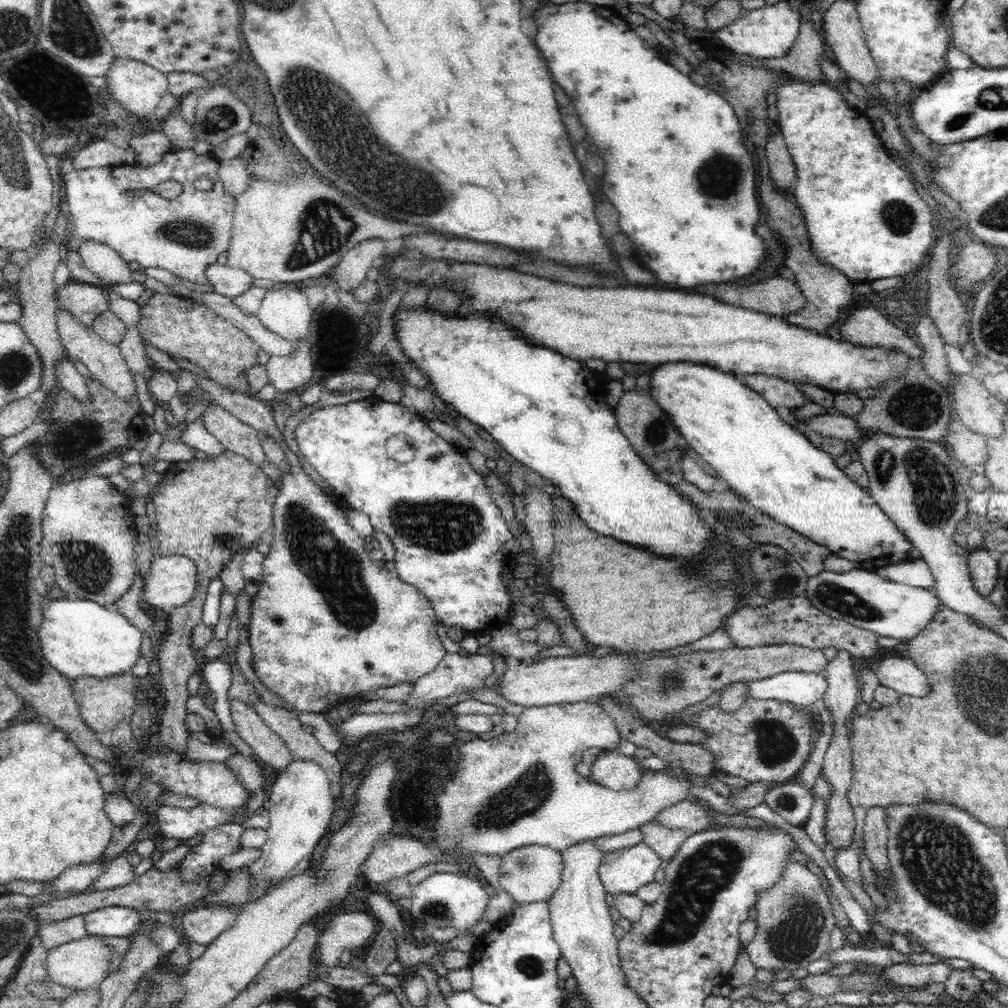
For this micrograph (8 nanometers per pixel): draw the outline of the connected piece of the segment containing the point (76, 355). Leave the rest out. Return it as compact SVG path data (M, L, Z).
M56 308L55 315L57 331L66 355L84 363L91 372L92 378L114 391L118 397L124 398L124 401L128 401L128 398L136 395L132 371L127 367L123 354L117 345L102 340L93 327L82 325L74 315L62 311L62 309Z

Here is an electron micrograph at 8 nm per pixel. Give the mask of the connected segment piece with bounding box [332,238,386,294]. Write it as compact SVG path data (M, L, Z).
M380 238L360 241L335 265L335 276L332 282L342 288L342 293L352 294L354 290L358 290L376 258L380 258L380 255L386 252L384 244L386 242Z

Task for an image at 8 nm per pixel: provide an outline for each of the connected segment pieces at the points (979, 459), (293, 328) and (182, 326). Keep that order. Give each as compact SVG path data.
M953 417L944 438L954 460L968 467L984 465L988 460L986 436L968 429L960 419Z
M270 288L256 315L268 330L296 343L308 335L312 310L303 292Z
M155 293L151 301L139 308L139 319L137 329L142 337L143 342L147 342L158 348L167 355L186 358L186 360L200 366L205 373L203 376L222 385L228 387L232 391L237 391L238 386L231 386L230 381L239 379L239 376L251 366L256 365L256 353L260 350L258 346L246 333L236 328L231 322L216 314L213 310L196 304L189 299L183 299L169 294Z

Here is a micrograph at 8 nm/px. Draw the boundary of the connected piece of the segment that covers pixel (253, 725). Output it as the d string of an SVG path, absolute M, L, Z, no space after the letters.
M232 699L230 712L235 731L250 746L257 760L269 764L277 772L282 772L294 761L285 742L264 721L254 709L246 707L246 702Z

